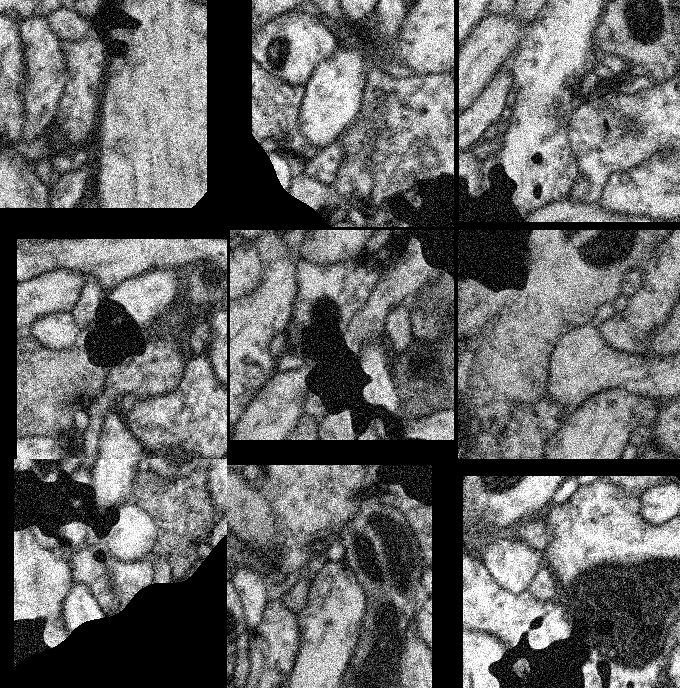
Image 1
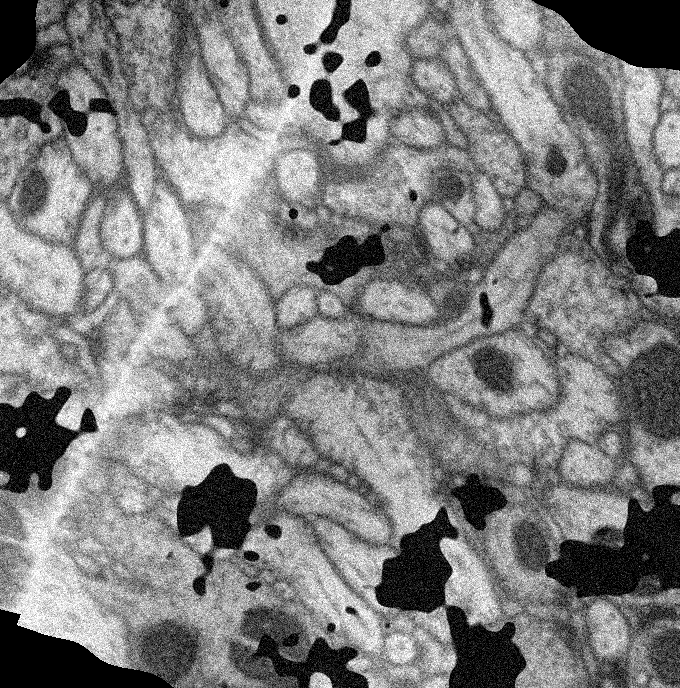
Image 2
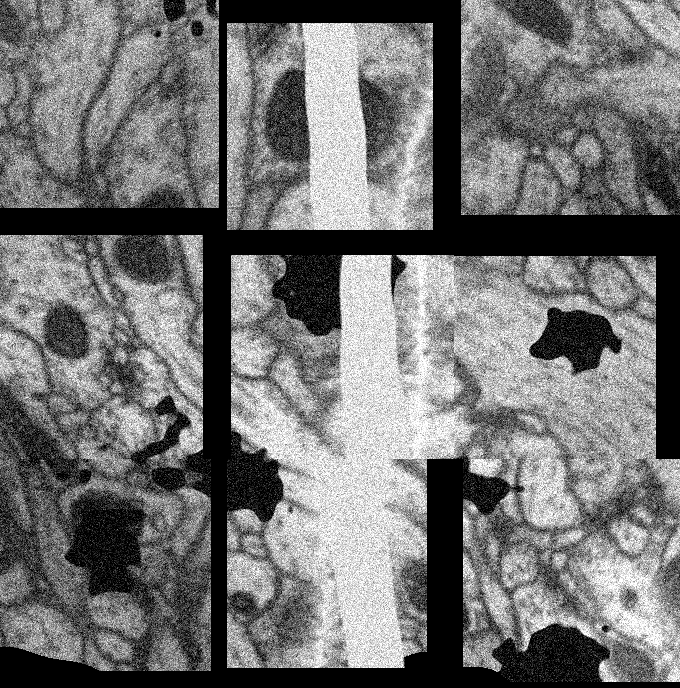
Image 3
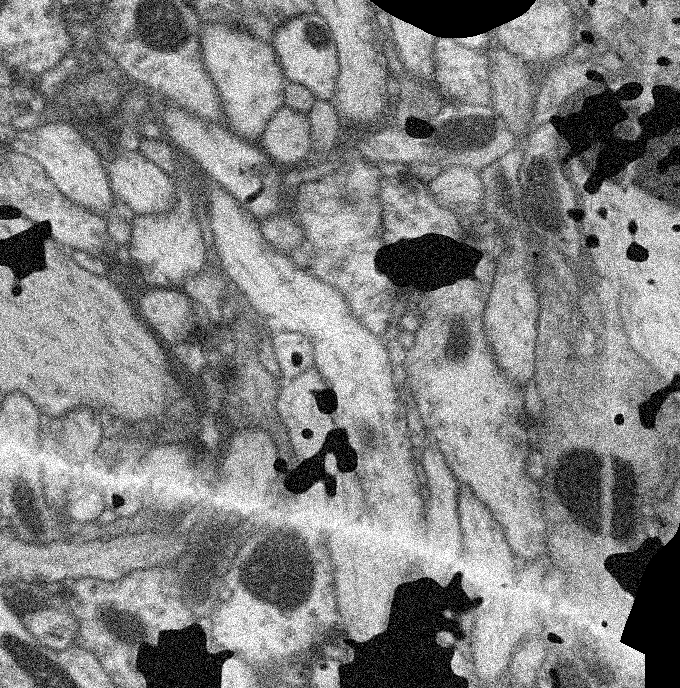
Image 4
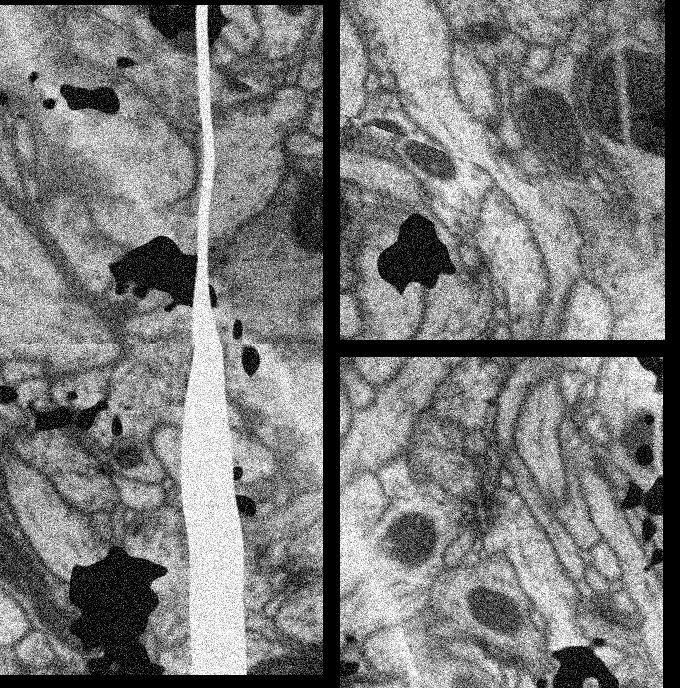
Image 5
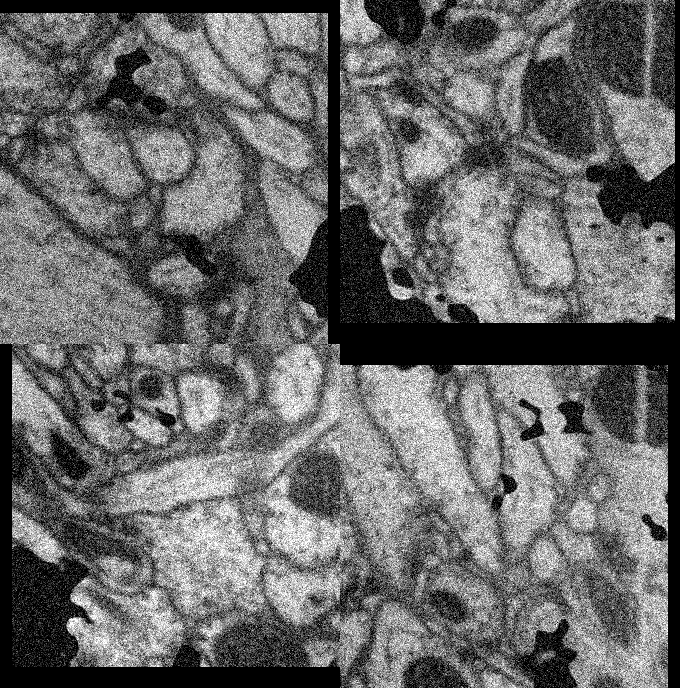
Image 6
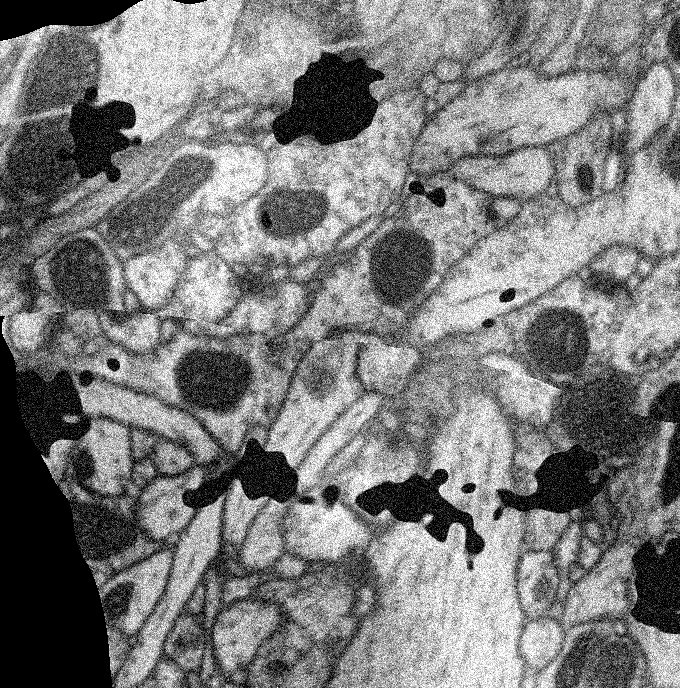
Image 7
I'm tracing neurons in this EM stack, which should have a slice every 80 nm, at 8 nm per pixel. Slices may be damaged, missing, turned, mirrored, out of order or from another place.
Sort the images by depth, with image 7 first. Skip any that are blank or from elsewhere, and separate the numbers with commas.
7, 3, 4, 6, 2, 1, 5

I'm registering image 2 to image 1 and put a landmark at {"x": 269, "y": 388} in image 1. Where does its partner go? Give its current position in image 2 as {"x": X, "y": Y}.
{"x": 54, "y": 310}

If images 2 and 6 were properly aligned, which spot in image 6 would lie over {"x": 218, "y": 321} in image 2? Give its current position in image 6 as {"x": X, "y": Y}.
{"x": 346, "y": 193}

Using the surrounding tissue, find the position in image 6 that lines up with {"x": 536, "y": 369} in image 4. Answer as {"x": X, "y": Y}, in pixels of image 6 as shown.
{"x": 574, "y": 269}

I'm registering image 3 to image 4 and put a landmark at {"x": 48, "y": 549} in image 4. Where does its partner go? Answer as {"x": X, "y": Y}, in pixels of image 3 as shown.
{"x": 619, "y": 99}

